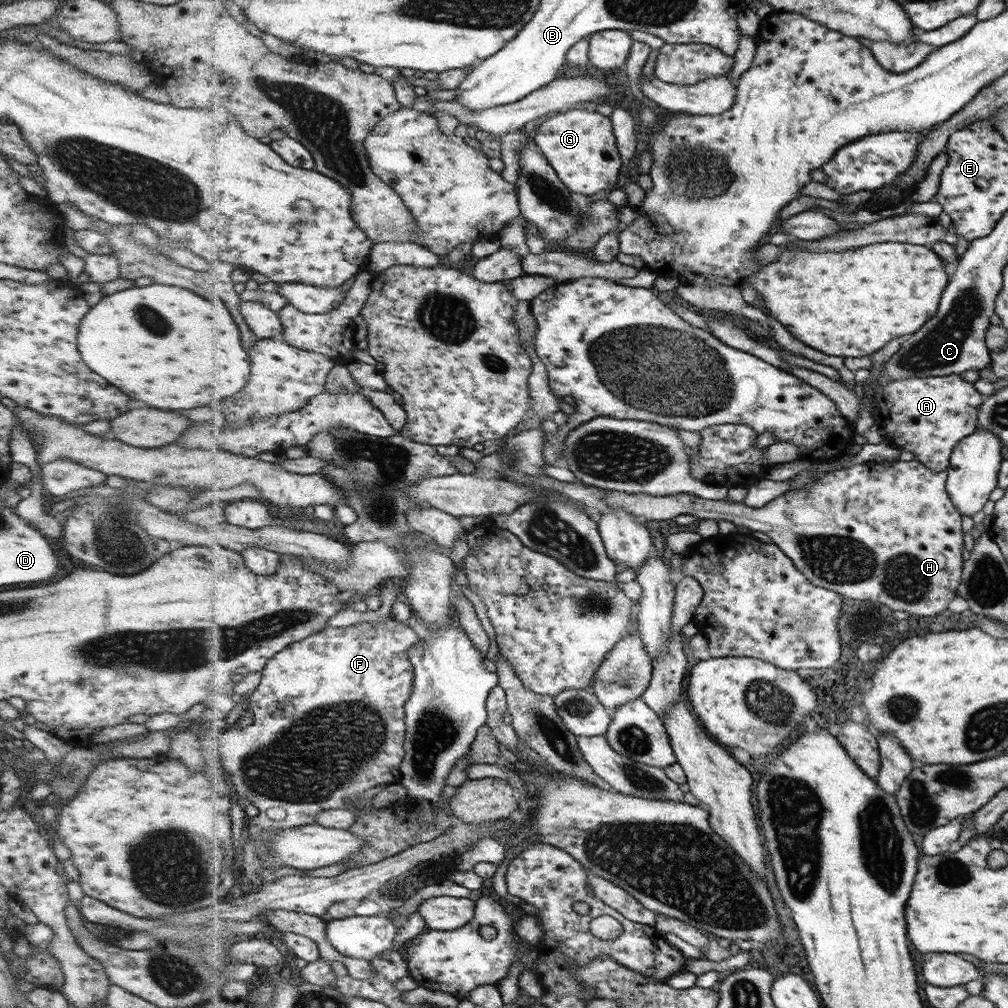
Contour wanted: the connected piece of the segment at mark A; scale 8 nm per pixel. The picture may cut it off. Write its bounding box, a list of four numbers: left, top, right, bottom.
[871,375,982,472]

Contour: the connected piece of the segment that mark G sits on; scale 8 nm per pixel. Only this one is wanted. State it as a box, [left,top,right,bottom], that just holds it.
[533,108,623,196]

